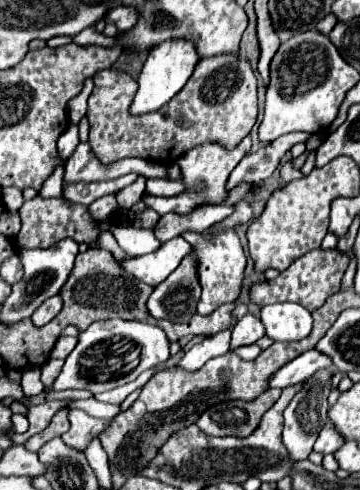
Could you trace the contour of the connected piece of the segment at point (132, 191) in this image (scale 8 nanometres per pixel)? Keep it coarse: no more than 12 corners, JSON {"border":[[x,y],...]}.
{"border":[[146,178],[116,192],[118,206],[130,208],[140,200]]}

